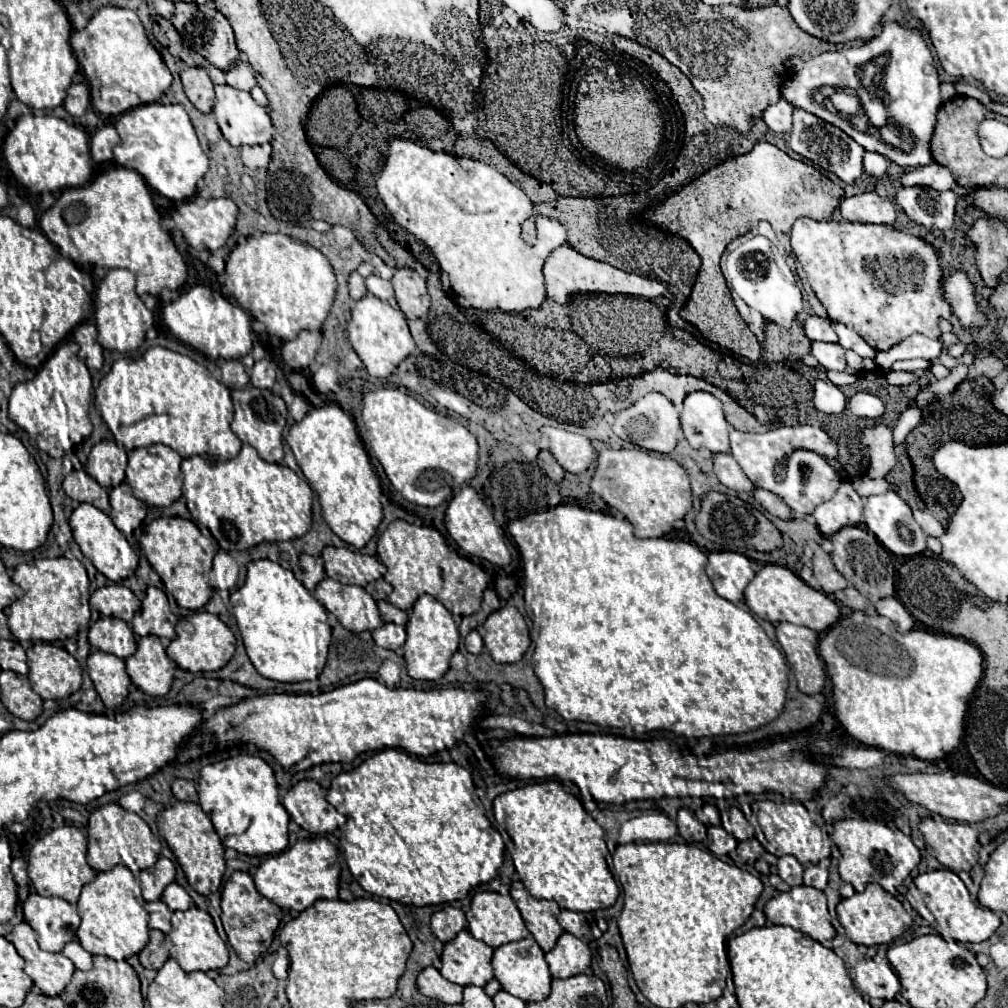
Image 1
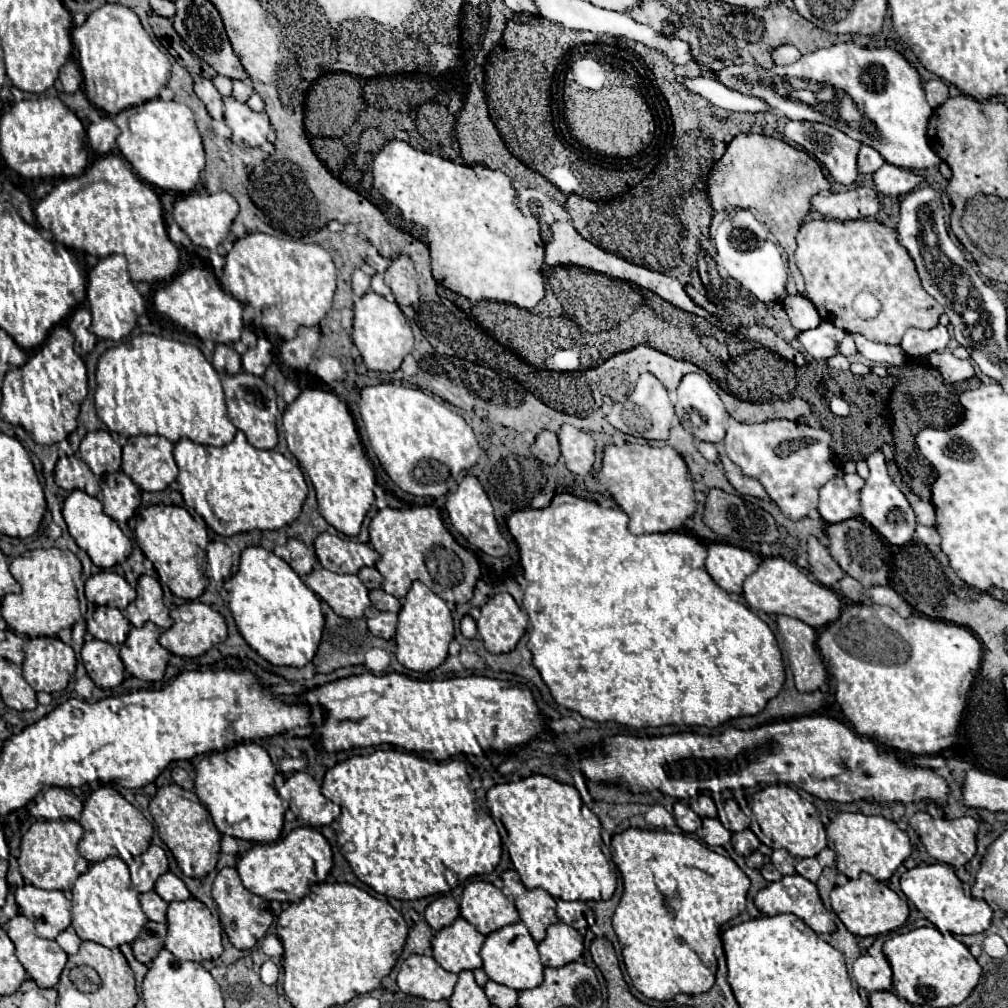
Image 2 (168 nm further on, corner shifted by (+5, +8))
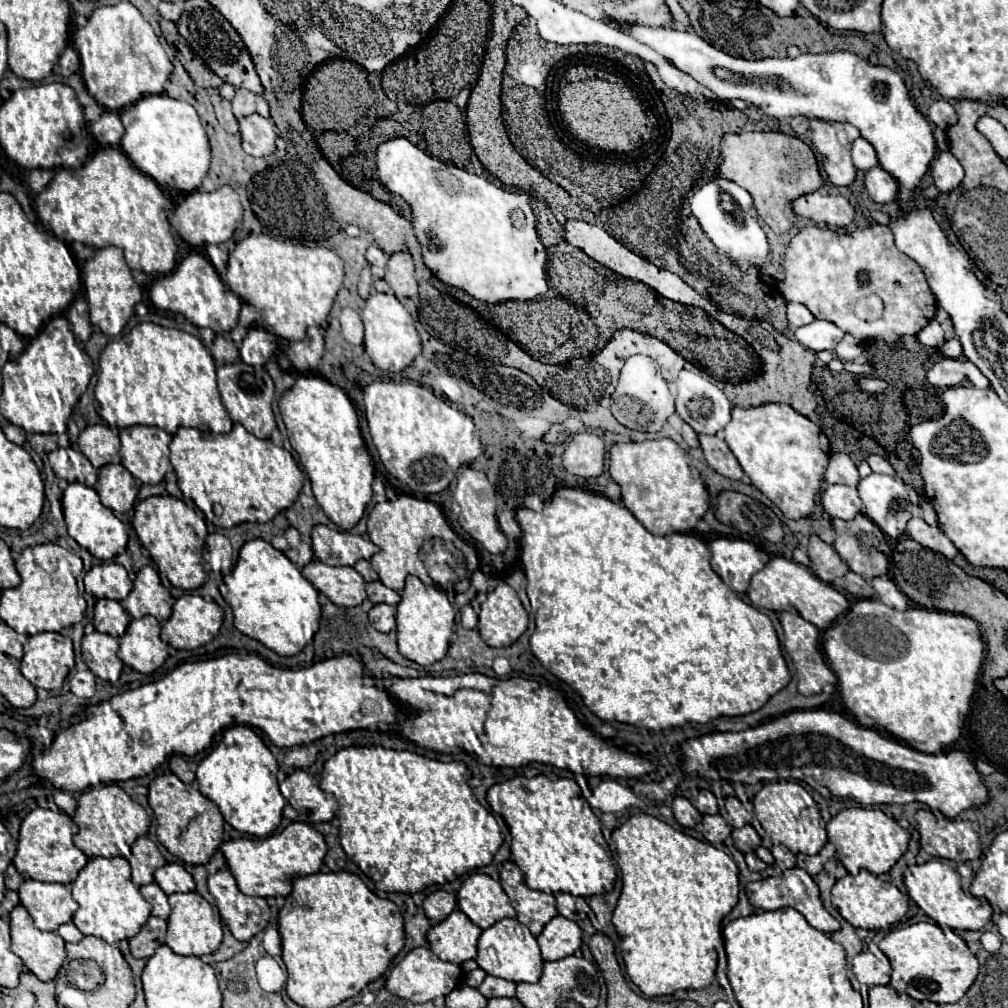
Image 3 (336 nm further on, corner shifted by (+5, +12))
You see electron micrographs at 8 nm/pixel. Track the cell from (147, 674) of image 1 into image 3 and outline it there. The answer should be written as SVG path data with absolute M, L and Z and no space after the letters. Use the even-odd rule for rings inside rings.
M150 615L132 619L120 637L118 657L138 673L154 673L168 657L168 645L160 639L160 621Z

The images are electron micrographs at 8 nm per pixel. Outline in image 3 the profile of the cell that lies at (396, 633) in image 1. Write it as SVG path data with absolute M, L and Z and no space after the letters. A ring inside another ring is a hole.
M386 603L374 605L368 613L368 619L370 619L370 625L382 633L390 633L396 629L396 609Z

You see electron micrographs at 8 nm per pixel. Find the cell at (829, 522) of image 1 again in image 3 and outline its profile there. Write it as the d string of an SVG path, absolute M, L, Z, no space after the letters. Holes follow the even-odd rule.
M828 485L822 493L822 507L830 517L854 519L862 511L858 491L848 485Z

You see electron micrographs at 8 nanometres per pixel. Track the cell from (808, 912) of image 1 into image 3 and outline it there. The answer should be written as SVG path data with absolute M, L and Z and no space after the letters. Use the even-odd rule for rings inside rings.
M794 867L794 869L788 869L784 871L784 875L780 875L778 879L774 877L768 877L764 881L754 881L754 883L748 883L746 885L746 895L750 899L750 903L754 907L760 907L764 911L776 911L776 909L782 909L782 907L792 907L796 911L800 911L806 921L818 929L818 931L824 931L824 933L834 933L840 929L840 923L824 909L822 901L820 901L820 893L818 893L818 885L814 883L814 879L800 867Z

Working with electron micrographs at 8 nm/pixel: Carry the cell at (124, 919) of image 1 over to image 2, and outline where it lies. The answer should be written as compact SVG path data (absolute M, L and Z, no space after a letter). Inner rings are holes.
M110 857L106 861L100 861L100 863L92 863L88 867L86 873L82 873L76 883L74 883L74 889L72 889L72 927L76 931L76 935L80 939L86 939L86 941L94 941L94 943L100 943L104 947L120 947L124 943L132 943L138 939L144 923L148 921L148 917L144 915L142 907L140 907L140 901L138 901L138 893L134 891L132 883L130 883L130 873L128 873L128 867L122 859L118 857Z

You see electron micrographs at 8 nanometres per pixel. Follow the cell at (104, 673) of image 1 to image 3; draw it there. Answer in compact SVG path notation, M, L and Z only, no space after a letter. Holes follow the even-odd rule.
M92 631L82 637L82 657L88 669L110 683L116 683L124 663L118 657L118 641L110 635Z

